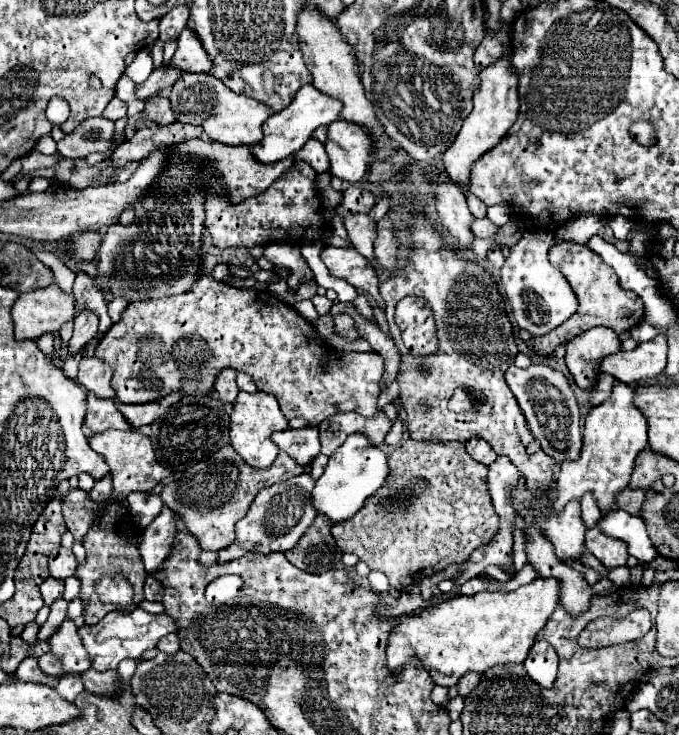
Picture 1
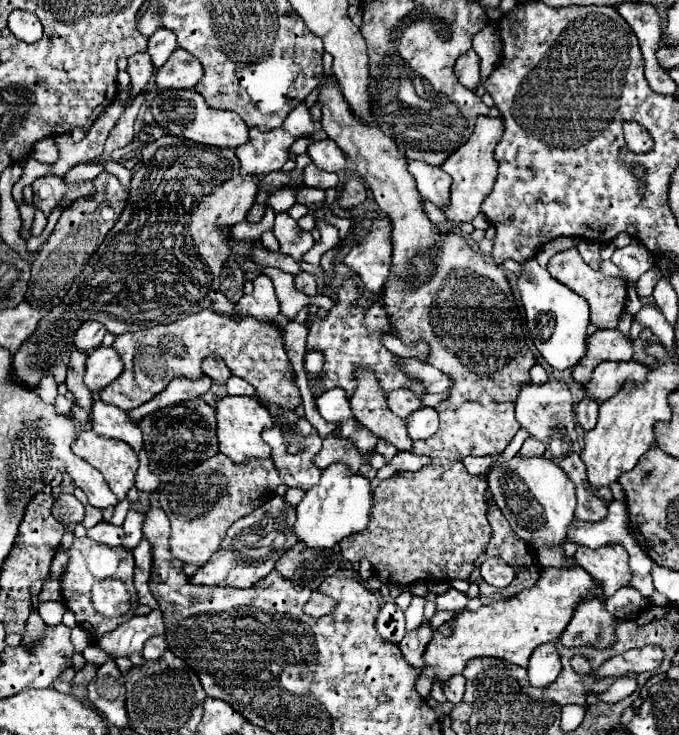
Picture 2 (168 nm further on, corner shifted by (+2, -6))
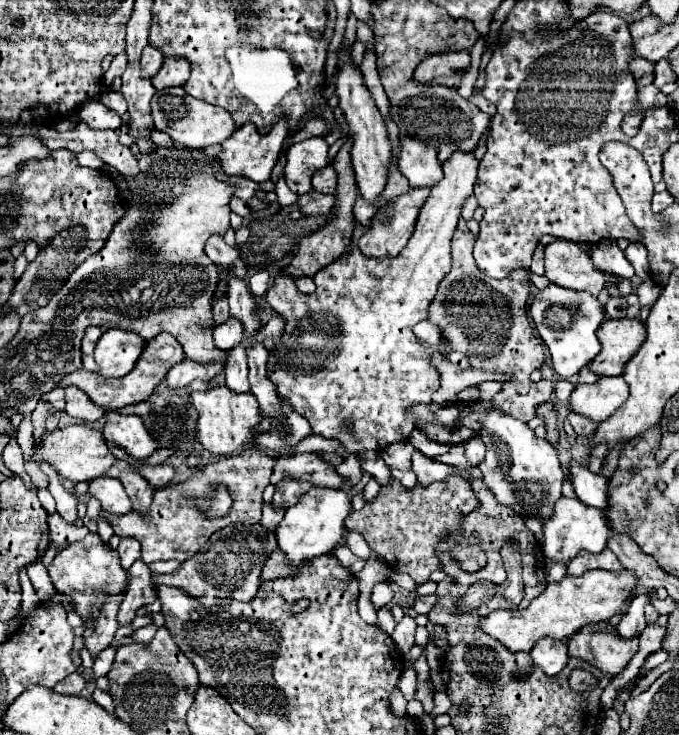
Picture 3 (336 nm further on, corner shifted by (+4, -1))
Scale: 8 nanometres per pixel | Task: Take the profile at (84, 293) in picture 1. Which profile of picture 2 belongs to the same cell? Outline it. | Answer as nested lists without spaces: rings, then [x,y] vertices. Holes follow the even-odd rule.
[[[85,322],[75,332],[75,346],[79,350],[91,352],[95,346],[101,344],[105,334],[107,334],[107,328],[103,324],[99,324],[99,322]]]

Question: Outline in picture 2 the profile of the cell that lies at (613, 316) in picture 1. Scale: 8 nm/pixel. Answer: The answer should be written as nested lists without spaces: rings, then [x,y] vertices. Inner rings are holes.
[[[577,248],[565,250],[555,254],[549,264],[547,264],[549,274],[559,280],[561,284],[565,284],[567,288],[571,288],[573,292],[577,292],[579,296],[583,296],[591,308],[591,324],[595,324],[597,328],[617,328],[617,322],[625,310],[625,298],[627,298],[627,284],[621,278],[611,278],[605,276],[601,270],[593,270],[579,254]]]

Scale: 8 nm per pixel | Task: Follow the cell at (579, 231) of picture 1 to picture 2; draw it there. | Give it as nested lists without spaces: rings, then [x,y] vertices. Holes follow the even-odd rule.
[[[571,236],[569,238],[553,238],[553,240],[549,240],[541,248],[541,252],[537,252],[537,260],[539,260],[541,266],[547,266],[553,254],[563,252],[563,250],[569,250],[569,248],[577,248],[577,244],[579,244],[579,240],[577,238],[571,238]]]

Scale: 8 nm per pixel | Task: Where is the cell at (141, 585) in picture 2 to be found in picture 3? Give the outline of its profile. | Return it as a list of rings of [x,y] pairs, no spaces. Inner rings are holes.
[[[137,559],[129,569],[129,579],[131,583],[127,587],[127,593],[123,597],[123,603],[119,607],[119,617],[117,617],[117,623],[121,627],[131,625],[131,621],[135,619],[141,607],[157,601],[157,593],[153,591],[153,585],[151,585],[151,571],[141,559]]]

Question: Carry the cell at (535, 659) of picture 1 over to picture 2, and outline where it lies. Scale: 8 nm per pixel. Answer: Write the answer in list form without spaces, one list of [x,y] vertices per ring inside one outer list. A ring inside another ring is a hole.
[[[543,644],[541,648],[535,648],[527,666],[529,682],[533,686],[545,688],[553,684],[555,678],[559,676],[559,670],[561,670],[561,662],[553,644]]]

